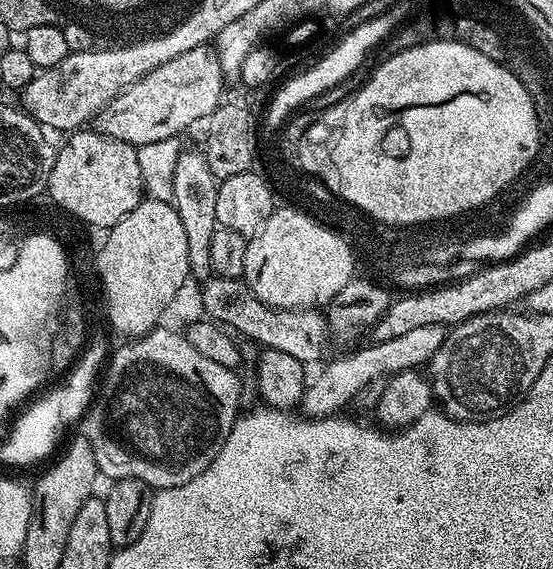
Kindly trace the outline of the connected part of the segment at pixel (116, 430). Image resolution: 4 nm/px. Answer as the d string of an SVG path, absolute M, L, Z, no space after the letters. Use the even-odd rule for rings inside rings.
M165 326L156 327L151 332L144 333L143 336L127 339L123 344L126 345L123 348L116 349L114 357L111 360L109 357L108 363L104 368L104 375L97 385L96 395L90 407L86 409L84 417L84 425L86 424L84 438L92 446L92 454L96 454L96 466L99 473L105 479L107 476L107 481L110 482L123 480L124 478L136 478L155 490L171 488L172 486L184 486L184 482L192 482L192 478L196 478L196 474L203 472L216 458L216 454L220 454L220 450L224 446L228 434L234 428L234 423L237 422L240 415L238 407L244 403L242 394L243 381L241 379L238 380L237 375L239 373L235 369L228 366L220 366L216 362L211 362L209 358L203 358L187 342L185 335L181 331L173 332L172 329L165 328Z

